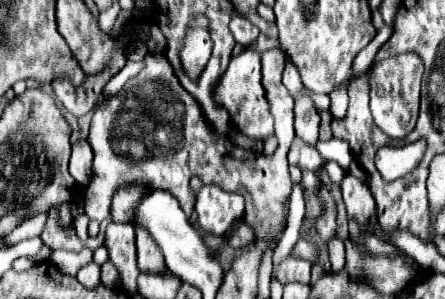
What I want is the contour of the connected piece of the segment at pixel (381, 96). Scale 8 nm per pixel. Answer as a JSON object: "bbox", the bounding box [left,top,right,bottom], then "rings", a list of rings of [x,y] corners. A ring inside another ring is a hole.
{"bbox":[365,53,423,139],"rings":[[[417,53],[395,55],[383,59],[365,73],[369,75],[369,95],[377,126],[392,139],[403,139],[414,129],[419,115],[419,93],[423,75],[421,57]]]}

